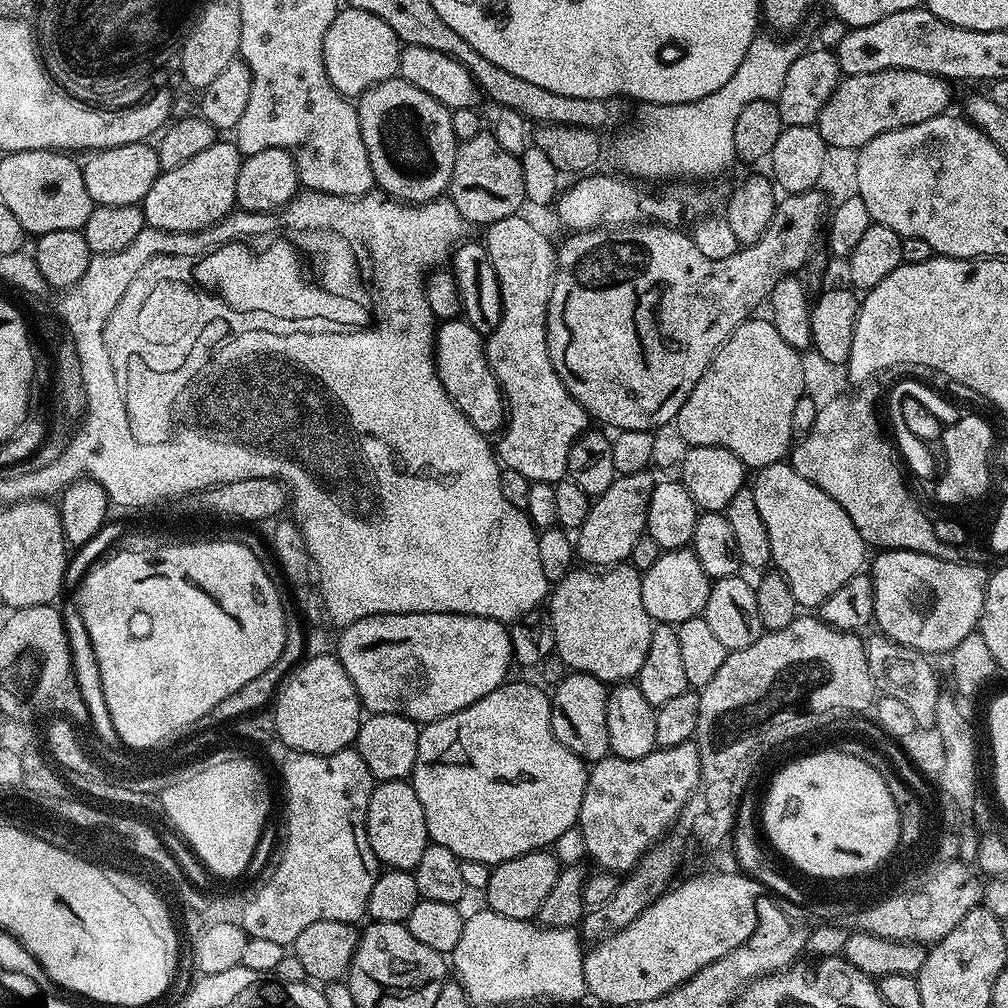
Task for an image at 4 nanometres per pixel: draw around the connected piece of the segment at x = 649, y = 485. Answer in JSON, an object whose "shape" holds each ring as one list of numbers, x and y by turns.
{"shape":[[645,470,638,474,617,475,610,490,592,500,590,514,586,514,586,522,582,522,574,536,575,555,585,565,603,570,623,565,631,557,638,538,646,534,650,494,658,483,657,477,650,473]]}

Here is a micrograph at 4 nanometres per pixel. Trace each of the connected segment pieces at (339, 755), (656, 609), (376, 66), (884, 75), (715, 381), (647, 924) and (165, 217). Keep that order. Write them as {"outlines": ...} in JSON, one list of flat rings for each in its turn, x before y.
{"outlines":[[[349,746,338,750,329,756,322,754,310,754,309,752,289,751,288,757,284,760,284,800,288,803,288,833,284,836,284,853,280,856,280,861,276,864,276,869,272,872,272,877,261,886,256,892,256,897,249,899,245,906,240,927,254,938,267,938,269,942,278,942,285,946,295,945,298,934,306,930,306,926,311,926,313,922,319,920,337,920,347,924,356,924,365,919,368,910,368,899,370,890,374,890,374,882,378,875,378,861,374,850,370,850,368,841,368,831,366,830,366,818,368,817,368,803,372,797,374,781,366,762,356,753,355,747]],[[691,547,661,551,658,562,654,562,654,566,650,566,650,570,641,575,640,581,642,606,646,606,646,614,656,624,673,626,703,613,706,598,710,598,713,585,713,581,709,580,706,570,702,570,702,562,698,562]],[[347,6,337,11,322,42,326,74,334,90,349,98,358,98,374,85,393,79,399,73,401,49,399,38,394,34,394,30,390,30,390,26,386,26,386,22,382,22,382,18,366,10]],[[874,71,872,74,847,76,841,79,826,106,819,112,816,127,829,149,859,150,870,138,886,134,902,126,917,125,929,118,943,115,949,108,949,83,924,71]],[[749,318,743,324,739,324,734,330,734,334,730,334,730,338,718,350,718,354,714,354,714,358,710,362,710,366,706,370,706,374,702,374,702,378,698,382,698,386,694,386,694,390,690,394,690,398,686,398,686,402,682,406,680,413,676,415,674,428,680,431,680,436,685,440,688,446,718,446,730,450,737,458,749,469,759,470,770,466,771,464,781,463,789,455,790,449,794,444,792,435,792,415,794,415,794,405,798,403,798,398,804,395,803,388,803,362,801,353,790,346,790,342,782,339,782,334,778,334,778,330,774,330,771,319,756,320,757,318]],[[733,871,692,876,680,885,677,883,671,890,665,890,650,906,646,906,646,910,642,910,642,914,638,914,638,918,634,918,634,922,630,922,621,932,593,943,584,952,587,995,601,1000,605,1006,611,1006,616,1000,628,1000,631,1004,650,1002,650,998,666,994,698,974,702,966,710,966,710,962,742,946,742,942,746,942,756,929,756,902,761,899,762,885,747,874]],[[218,142,210,146,210,150,202,150,202,154,190,158,190,162,182,162,182,166,174,166,174,170,161,172,142,201,145,225,163,232,200,232,203,228,213,228,215,224,219,224,236,208,234,190,238,187,241,159,240,151,236,149,235,143]]]}

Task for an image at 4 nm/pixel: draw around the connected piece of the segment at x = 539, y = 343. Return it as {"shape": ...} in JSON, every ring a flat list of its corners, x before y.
{"shape":[[524,214,507,216,489,224,485,232,488,233,482,237,482,243,490,254,490,262,494,262,502,294,502,318,495,330,486,337,488,365,498,378,506,405,506,419,498,436,500,441,495,441,494,451,504,468,518,470,518,474,522,474,533,484,554,486,568,475,570,446,574,446,578,437,590,428,588,411,573,398,566,386,562,386,562,378,558,378,550,362,548,307,552,293,552,275,556,273,558,248,555,243,552,245,547,234,542,229,535,228]]}

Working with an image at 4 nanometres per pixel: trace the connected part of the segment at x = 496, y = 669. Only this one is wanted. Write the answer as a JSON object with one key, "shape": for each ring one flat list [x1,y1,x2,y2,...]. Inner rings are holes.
{"shape":[[387,612,362,618,341,632,338,658,346,674,350,674,350,682,354,682,361,705,417,722,440,720,478,702,478,698,486,698,509,679,508,667,514,664,512,633,494,618,453,612]]}

